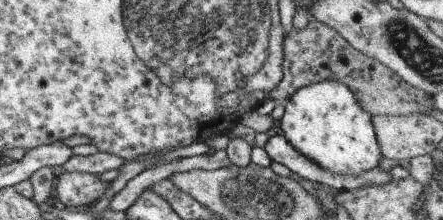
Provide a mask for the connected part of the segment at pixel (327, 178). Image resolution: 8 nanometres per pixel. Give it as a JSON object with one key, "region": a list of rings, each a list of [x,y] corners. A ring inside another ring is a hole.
{"region":[[[273,136],[265,144],[265,151],[275,161],[285,165],[293,173],[312,181],[314,184],[328,186],[330,189],[353,191],[359,189],[364,192],[366,187],[387,185],[392,176],[381,168],[373,168],[359,175],[337,175],[324,170],[320,165],[301,155],[284,136]]]}

